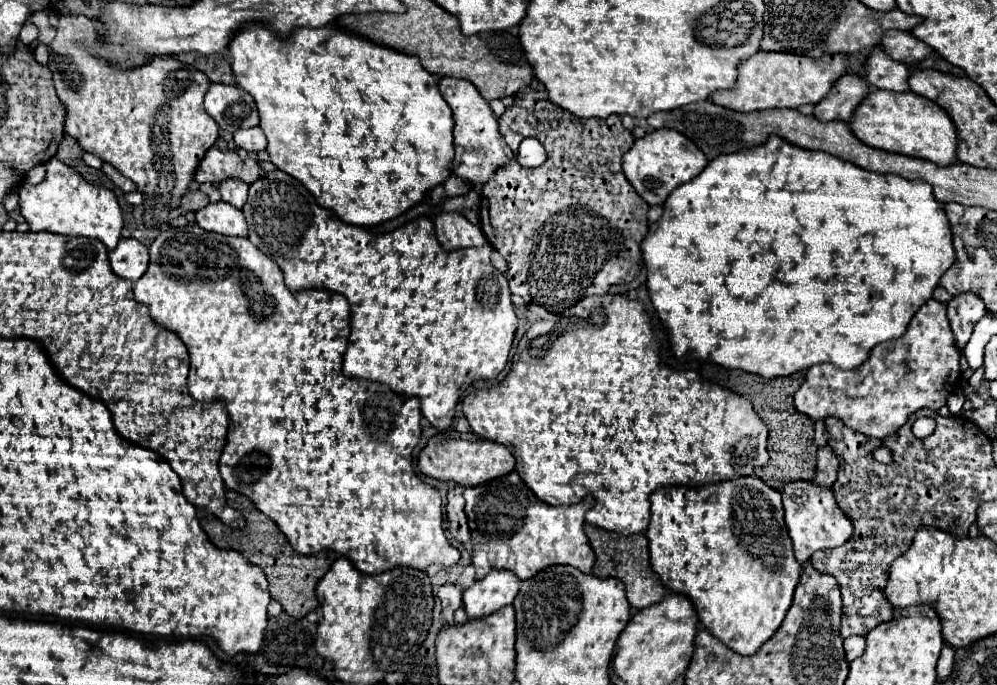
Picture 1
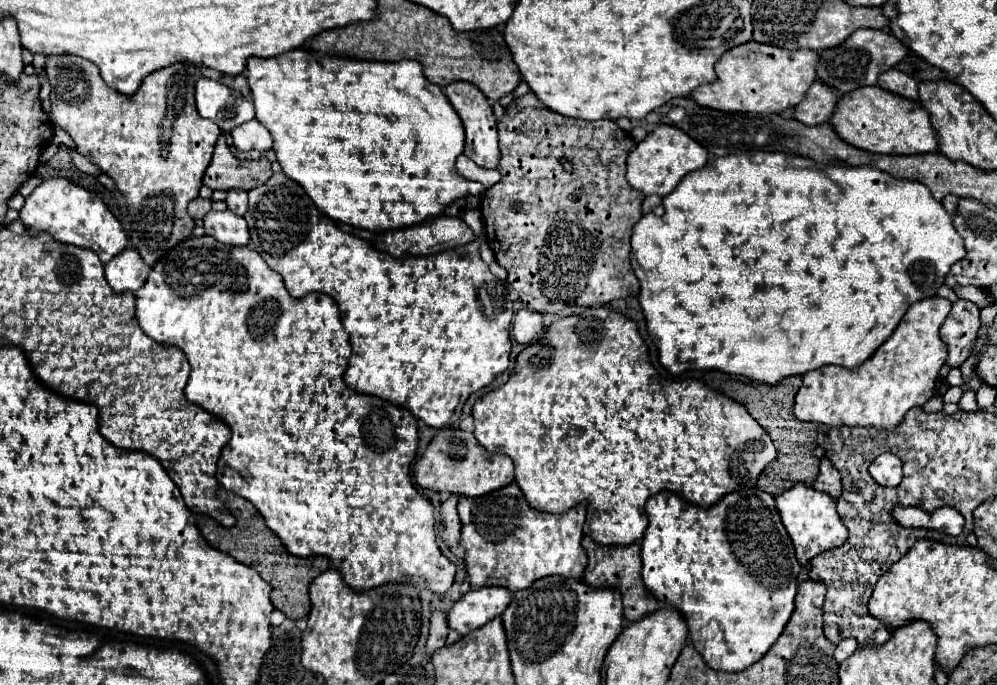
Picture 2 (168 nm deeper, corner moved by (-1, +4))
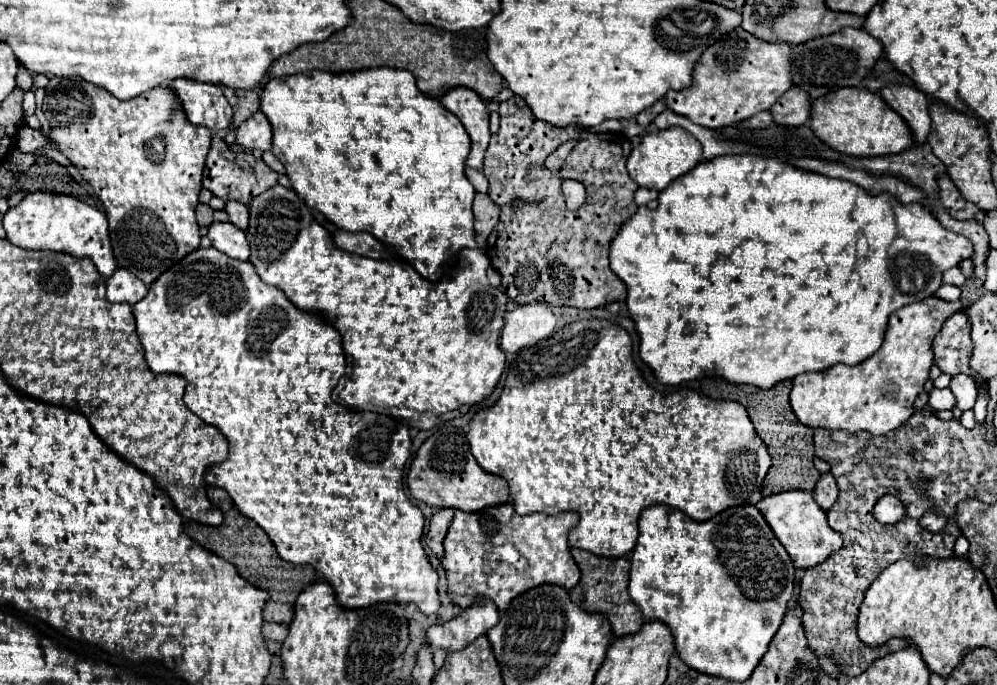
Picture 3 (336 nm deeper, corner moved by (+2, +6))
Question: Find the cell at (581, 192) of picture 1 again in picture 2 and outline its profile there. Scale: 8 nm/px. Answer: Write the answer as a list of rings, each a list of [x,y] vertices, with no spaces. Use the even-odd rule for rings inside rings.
[[[529,91],[527,95],[515,99],[507,109],[505,115],[499,119],[497,123],[499,129],[499,143],[501,143],[501,161],[499,161],[499,171],[501,171],[501,181],[493,187],[489,187],[483,195],[481,195],[481,215],[483,215],[483,223],[485,223],[485,235],[487,235],[487,243],[495,253],[495,259],[501,267],[507,269],[509,277],[509,285],[519,293],[519,299],[533,311],[539,313],[559,313],[569,305],[583,305],[583,307],[591,307],[591,305],[607,305],[613,299],[621,299],[621,297],[631,297],[639,293],[639,279],[635,277],[635,271],[631,267],[631,229],[635,225],[635,221],[641,219],[641,203],[643,203],[643,195],[641,191],[635,191],[627,179],[625,179],[625,159],[629,155],[629,151],[635,147],[633,137],[629,135],[627,141],[627,133],[609,119],[603,121],[581,121],[581,119],[571,119],[565,115],[559,115],[547,107],[543,107],[539,103],[539,99]],[[561,159],[569,159],[573,165],[573,171],[565,171]]]

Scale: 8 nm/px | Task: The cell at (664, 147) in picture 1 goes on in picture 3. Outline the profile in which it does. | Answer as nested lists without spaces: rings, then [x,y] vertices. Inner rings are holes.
[[[670,127],[664,131],[652,131],[642,137],[642,143],[632,149],[628,157],[628,173],[630,177],[640,185],[648,189],[662,191],[670,181],[680,177],[682,173],[688,173],[698,165],[702,157],[702,147],[696,137],[692,137],[688,131],[680,127]]]

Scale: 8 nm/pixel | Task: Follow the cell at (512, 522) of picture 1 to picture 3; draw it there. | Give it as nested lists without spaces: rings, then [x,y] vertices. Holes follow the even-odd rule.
[[[512,503],[488,507],[478,513],[454,511],[454,521],[450,523],[448,535],[444,539],[444,557],[440,559],[448,577],[448,593],[452,595],[452,603],[466,609],[474,605],[478,597],[494,601],[498,611],[504,611],[514,597],[536,587],[536,585],[560,585],[564,589],[572,589],[580,581],[580,569],[570,555],[568,533],[578,523],[578,515],[574,511],[564,511],[558,515],[518,515]]]

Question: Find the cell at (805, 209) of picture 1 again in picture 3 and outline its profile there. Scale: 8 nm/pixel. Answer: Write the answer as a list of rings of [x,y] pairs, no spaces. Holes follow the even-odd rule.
[[[722,155],[702,161],[692,171],[672,181],[668,189],[662,189],[658,195],[658,207],[654,211],[648,207],[638,207],[638,211],[626,221],[624,227],[620,227],[620,233],[610,243],[610,269],[626,285],[626,305],[640,335],[640,359],[654,371],[658,383],[676,385],[698,377],[724,377],[730,383],[746,383],[760,389],[770,389],[778,381],[794,379],[806,371],[824,371],[836,363],[862,363],[880,349],[892,311],[930,297],[942,285],[942,273],[960,265],[972,255],[974,247],[970,239],[944,229],[938,219],[920,203],[900,205],[888,193],[874,197],[850,181],[808,173],[762,155]]]

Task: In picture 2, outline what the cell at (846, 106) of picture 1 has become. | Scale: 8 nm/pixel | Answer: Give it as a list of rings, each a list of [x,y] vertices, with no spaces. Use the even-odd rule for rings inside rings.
[[[815,81],[807,91],[805,99],[795,107],[795,119],[803,121],[805,125],[817,125],[831,119],[837,107],[837,93],[831,91],[825,83]]]

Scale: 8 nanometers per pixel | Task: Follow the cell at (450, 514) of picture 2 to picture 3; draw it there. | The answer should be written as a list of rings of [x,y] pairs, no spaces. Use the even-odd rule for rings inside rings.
[[[438,509],[438,511],[432,515],[430,523],[428,523],[426,545],[428,545],[428,549],[430,549],[434,555],[438,555],[438,557],[442,557],[442,553],[444,553],[442,541],[444,541],[446,533],[448,533],[448,527],[450,527],[450,523],[452,523],[452,517],[454,517],[454,511],[452,511],[452,509]]]

